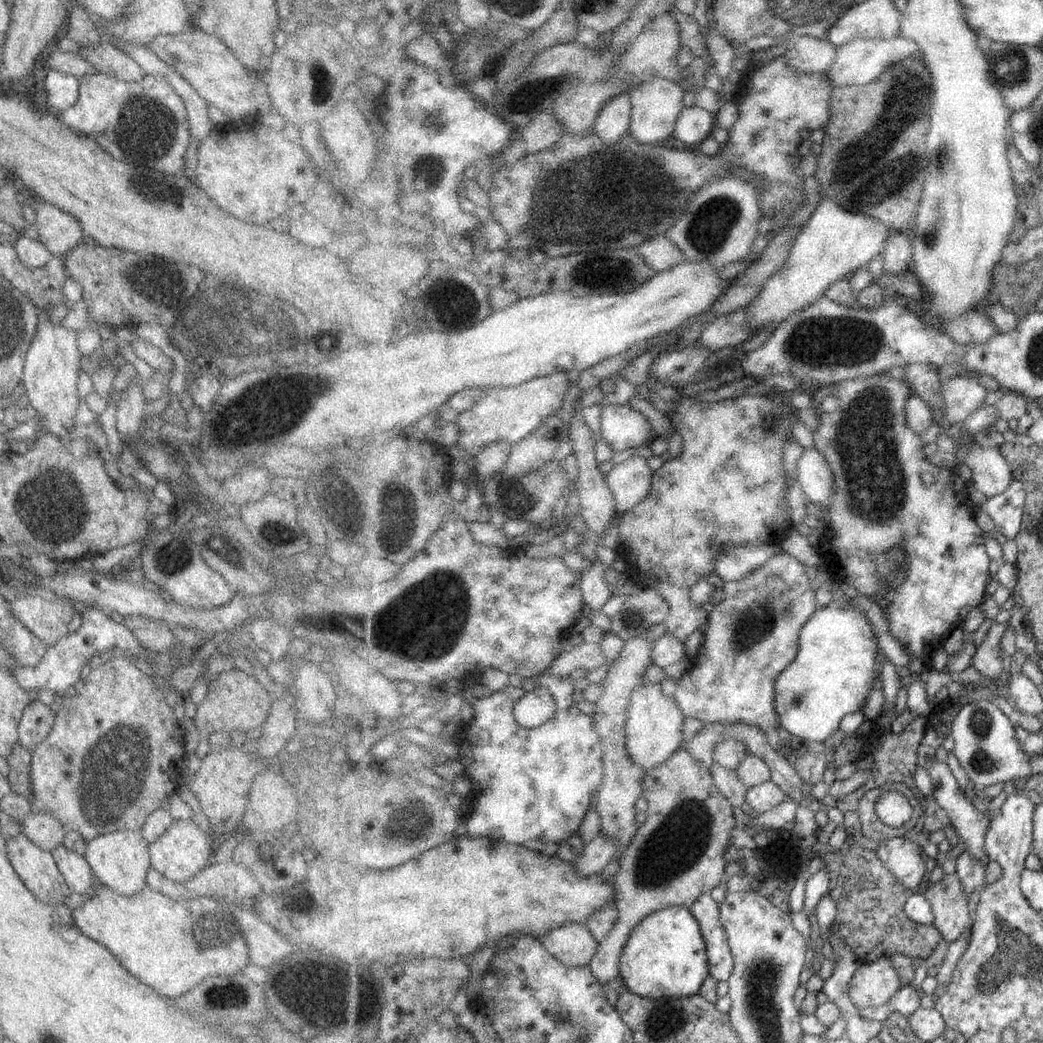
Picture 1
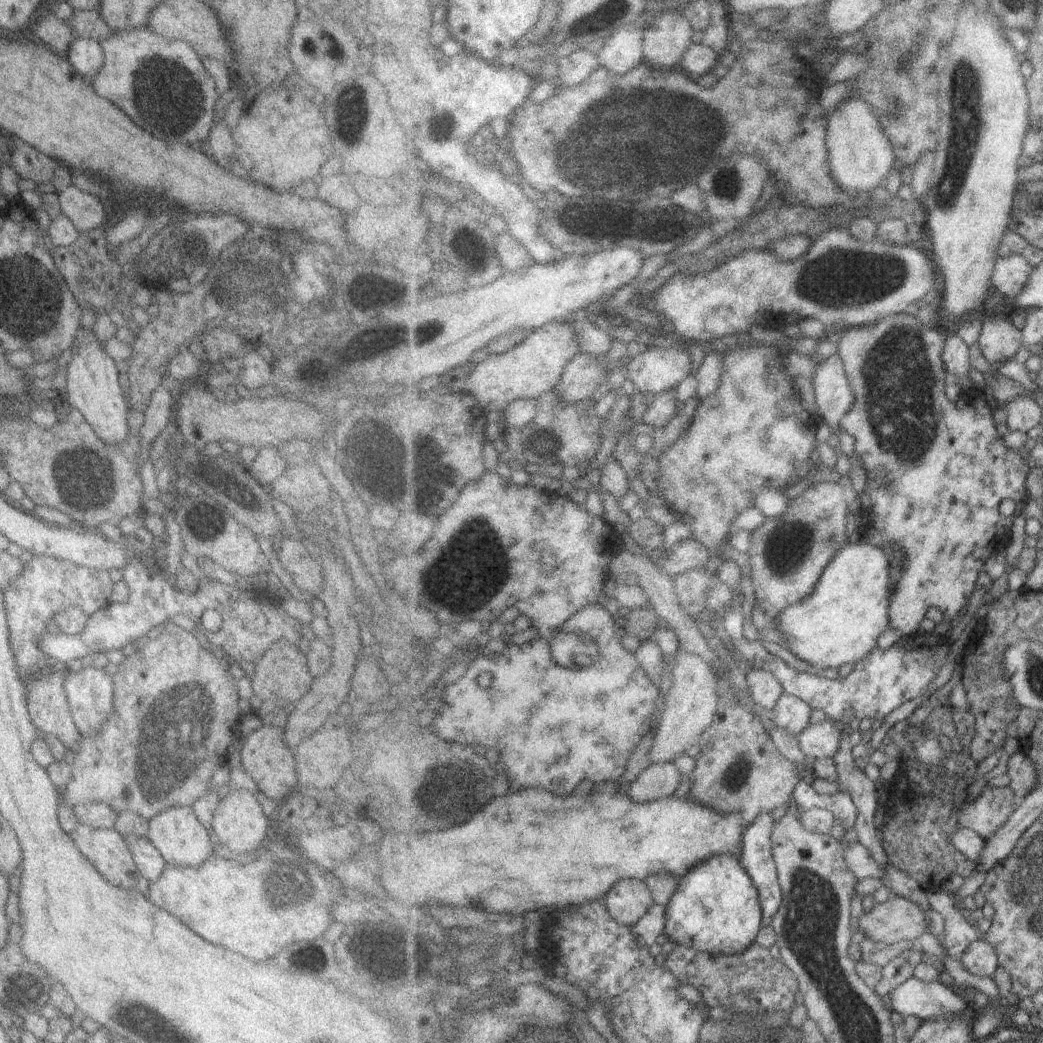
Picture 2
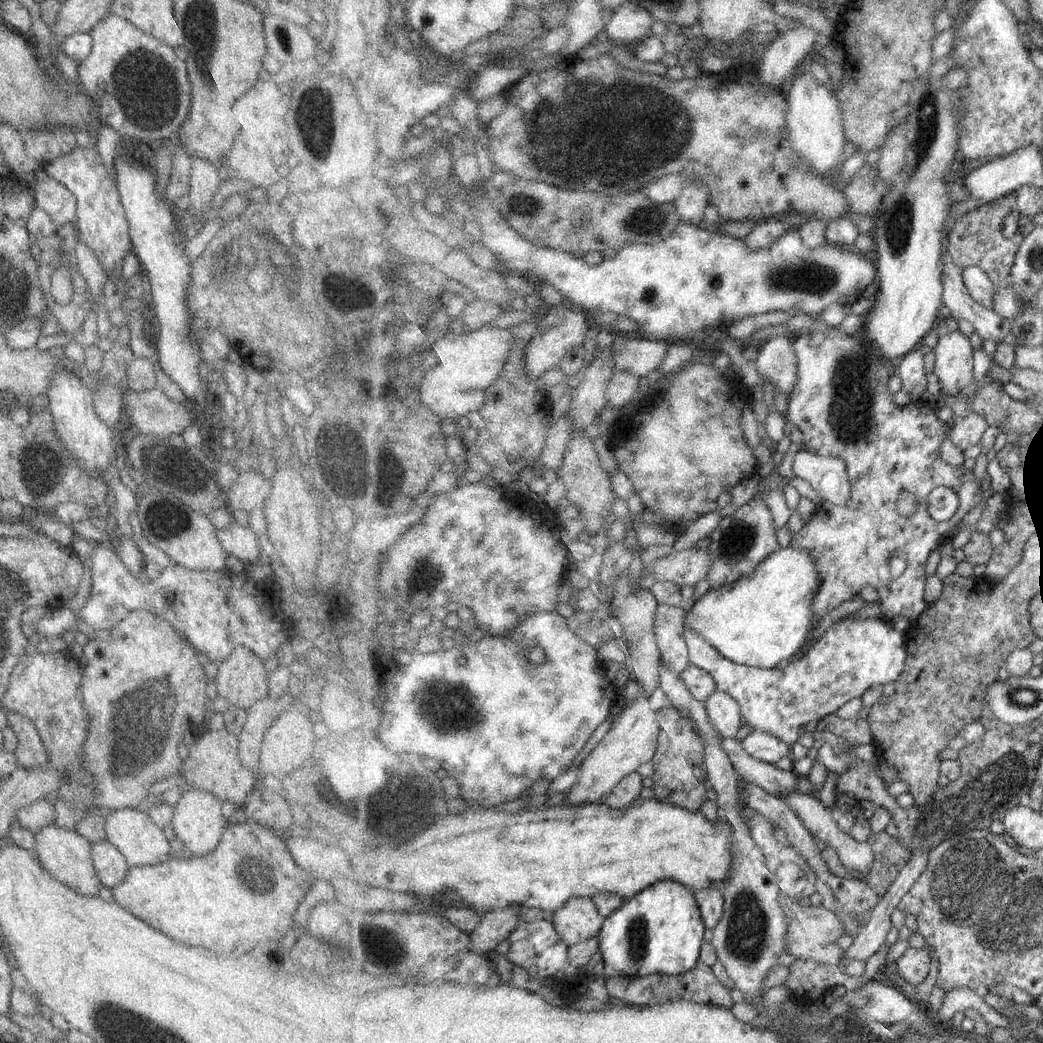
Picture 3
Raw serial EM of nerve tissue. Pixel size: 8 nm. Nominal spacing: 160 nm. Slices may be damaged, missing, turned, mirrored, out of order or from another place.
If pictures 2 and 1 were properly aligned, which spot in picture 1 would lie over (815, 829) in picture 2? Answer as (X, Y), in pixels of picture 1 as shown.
(763, 893)

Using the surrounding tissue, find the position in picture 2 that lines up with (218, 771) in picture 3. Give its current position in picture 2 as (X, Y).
(266, 775)

